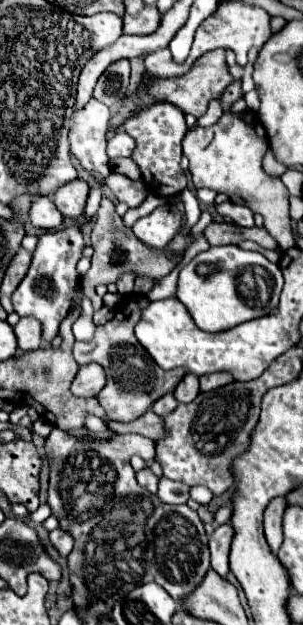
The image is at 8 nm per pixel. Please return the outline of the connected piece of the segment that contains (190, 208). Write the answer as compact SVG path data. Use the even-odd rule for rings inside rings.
M185 188L180 193L180 199L182 203L184 204L185 208L185 215L186 215L186 225L183 226L180 231L181 233L188 233L192 226L194 226L202 213L199 201L195 194L193 194L192 191L190 191L188 188Z

